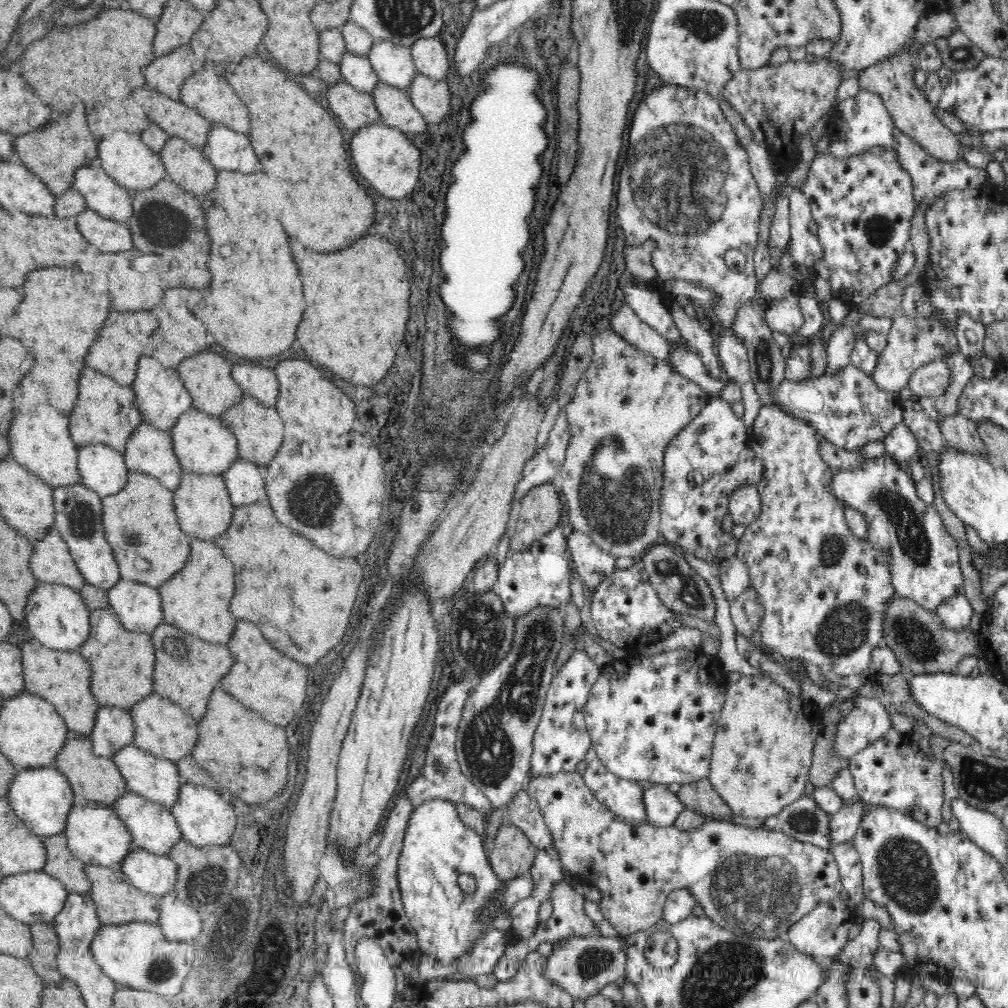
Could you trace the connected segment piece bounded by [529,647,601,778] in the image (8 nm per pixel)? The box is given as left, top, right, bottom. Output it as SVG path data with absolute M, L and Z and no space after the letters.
M582 647L575 650L562 666L562 670L555 674L548 687L543 713L533 736L529 765L531 778L546 778L564 771L574 772L576 764L588 752L591 738L586 728L584 710L589 692L601 673L598 667Z

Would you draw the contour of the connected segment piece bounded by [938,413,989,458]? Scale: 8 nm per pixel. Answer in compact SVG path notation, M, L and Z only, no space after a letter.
M958 413L942 417L938 424L948 447L965 452L965 454L979 454L979 456L989 457L987 448L976 431L978 426L972 420L968 420Z

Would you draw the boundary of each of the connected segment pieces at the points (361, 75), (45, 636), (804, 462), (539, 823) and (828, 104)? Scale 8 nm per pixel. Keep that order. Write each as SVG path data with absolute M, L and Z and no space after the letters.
M346 52L338 66L342 73L342 80L348 82L356 90L372 93L379 84L376 72L372 70L367 57Z
M38 581L25 601L24 619L33 640L50 649L76 651L89 634L89 608L80 593L63 584Z
M761 405L760 412L754 425L749 430L749 446L756 453L756 457L764 462L766 472L764 478L757 484L758 493L761 499L760 514L756 520L749 524L742 538L739 538L738 550L735 557L746 564L749 572L749 586L751 586L757 594L761 605L763 606L763 617L758 634L762 635L763 644L768 651L774 653L778 659L782 657L786 659L803 659L816 666L832 669L840 676L853 676L863 670L869 668L872 658L872 652L883 646L883 632L881 632L881 622L883 621L883 606L890 597L895 596L896 592L892 586L892 579L889 578L888 563L886 559L882 559L882 555L874 549L865 540L858 538L852 529L848 527L846 519L844 519L845 504L831 494L828 484L830 484L830 476L834 469L829 468L828 464L820 455L819 435L817 431L806 421L800 417L785 414L778 405Z
M525 788L516 792L510 804L503 808L506 819L528 837L532 845L540 850L548 850L552 845L553 838L550 829L540 814L538 805L534 798L530 797Z
M828 57L794 61L789 59L778 66L770 65L758 71L740 71L727 84L726 97L754 132L752 138L767 148L771 165L786 174L801 160L800 138L808 134L814 124L832 110L836 92L842 81L841 68L829 64Z

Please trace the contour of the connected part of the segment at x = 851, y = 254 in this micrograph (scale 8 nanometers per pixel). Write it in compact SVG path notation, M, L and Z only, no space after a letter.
M872 145L845 159L834 154L817 154L801 190L808 199L812 219L818 225L817 238L820 239L823 259L830 270L833 296L851 306L858 306L880 286L894 281L892 272L896 270L896 262L908 250L910 221L916 204L911 175L903 168L898 152L891 145Z

